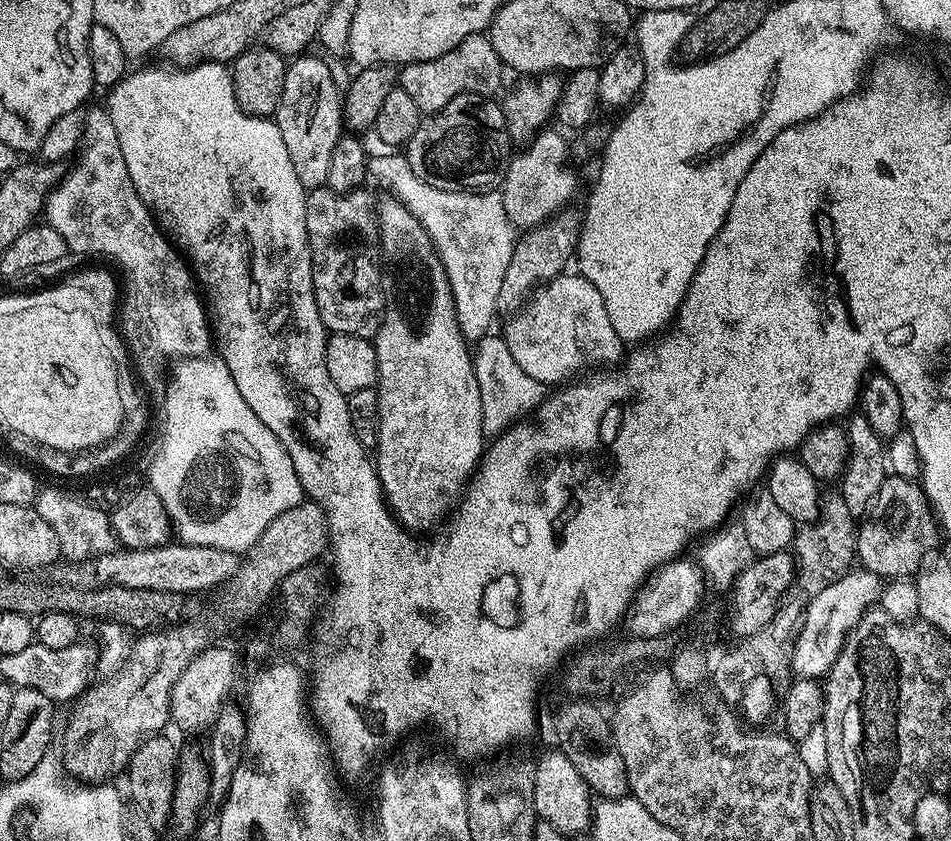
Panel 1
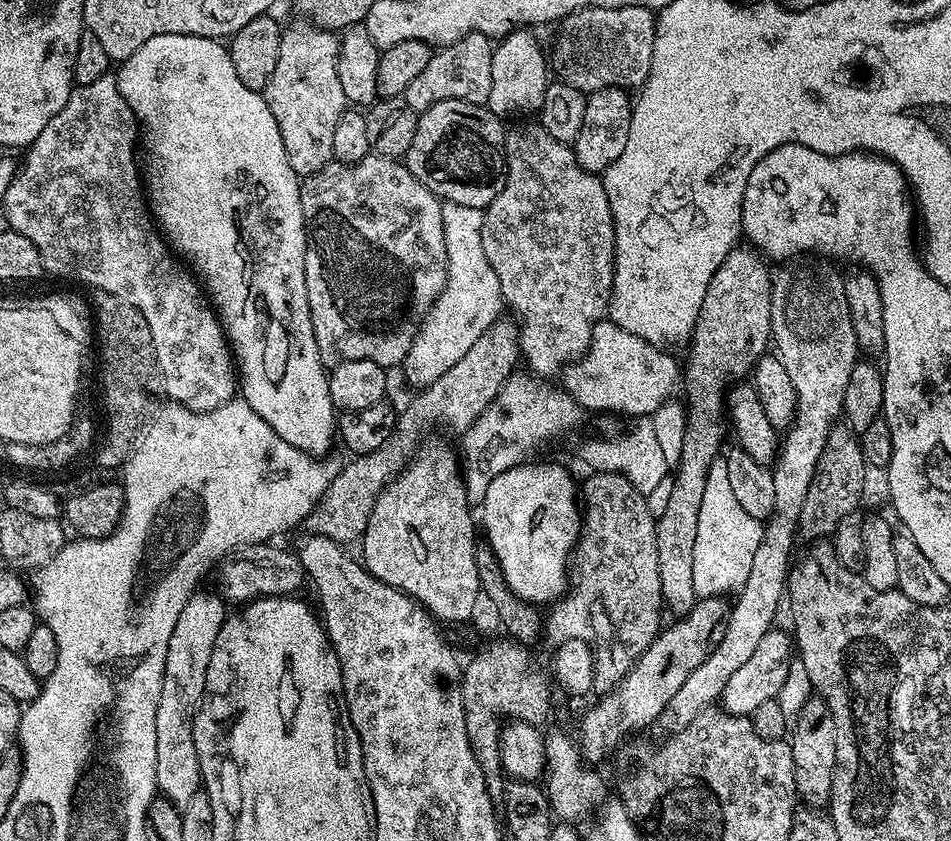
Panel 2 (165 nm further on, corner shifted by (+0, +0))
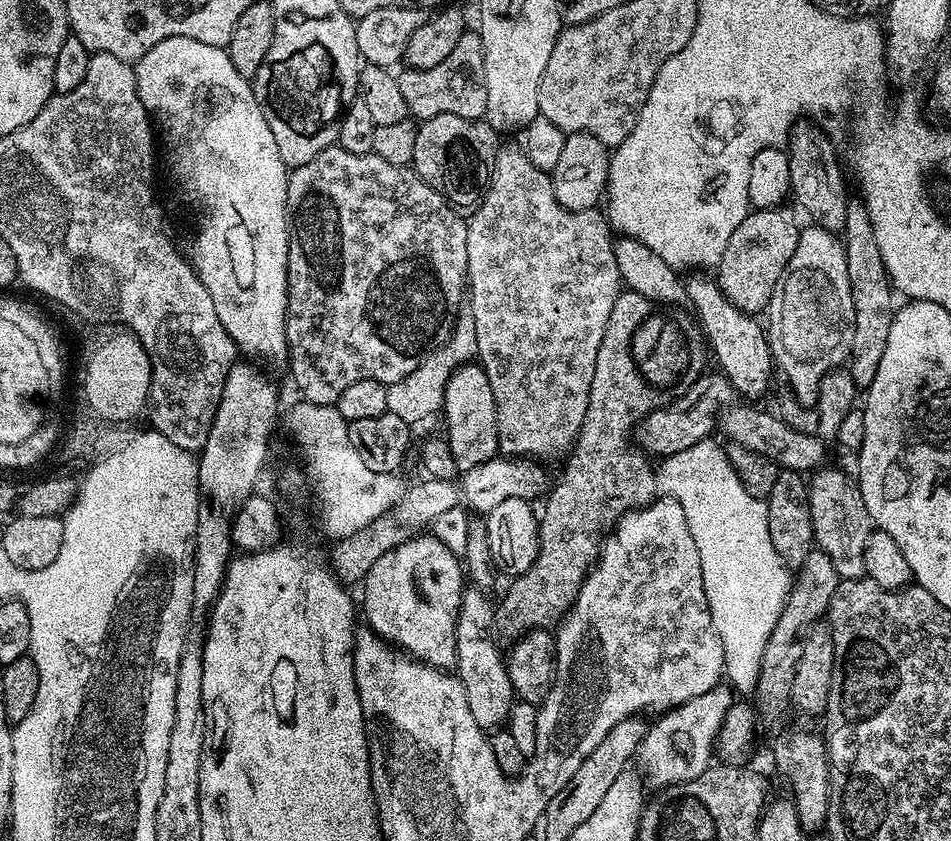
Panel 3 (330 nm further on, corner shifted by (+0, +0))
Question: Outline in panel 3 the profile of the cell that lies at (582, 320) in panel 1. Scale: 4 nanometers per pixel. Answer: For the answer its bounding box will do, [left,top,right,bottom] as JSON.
[718,404,825,474]

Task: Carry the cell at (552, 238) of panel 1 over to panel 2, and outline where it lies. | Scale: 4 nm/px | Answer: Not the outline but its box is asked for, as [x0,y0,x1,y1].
[306,319,521,546]

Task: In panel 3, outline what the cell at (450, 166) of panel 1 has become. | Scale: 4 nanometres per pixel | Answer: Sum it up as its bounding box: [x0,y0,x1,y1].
[411,114,498,210]

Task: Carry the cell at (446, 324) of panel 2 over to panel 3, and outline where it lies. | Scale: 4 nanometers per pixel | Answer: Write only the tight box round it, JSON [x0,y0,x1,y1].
[388,312,477,426]

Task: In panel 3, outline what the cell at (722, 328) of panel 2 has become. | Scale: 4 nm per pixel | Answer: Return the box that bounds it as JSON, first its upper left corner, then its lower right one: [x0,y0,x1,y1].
[718,206,801,314]

